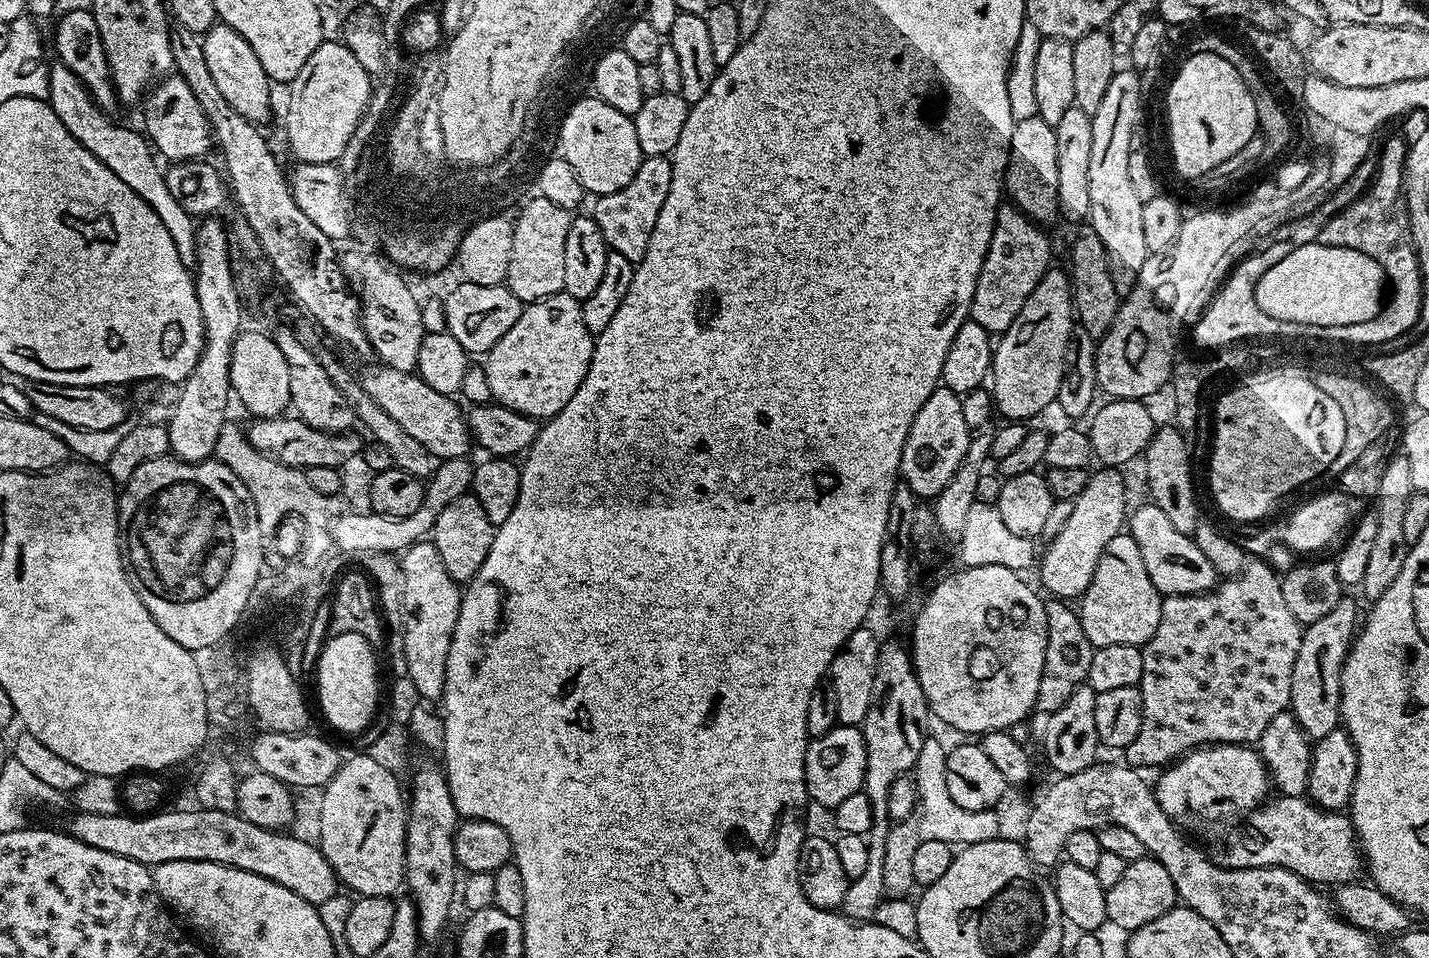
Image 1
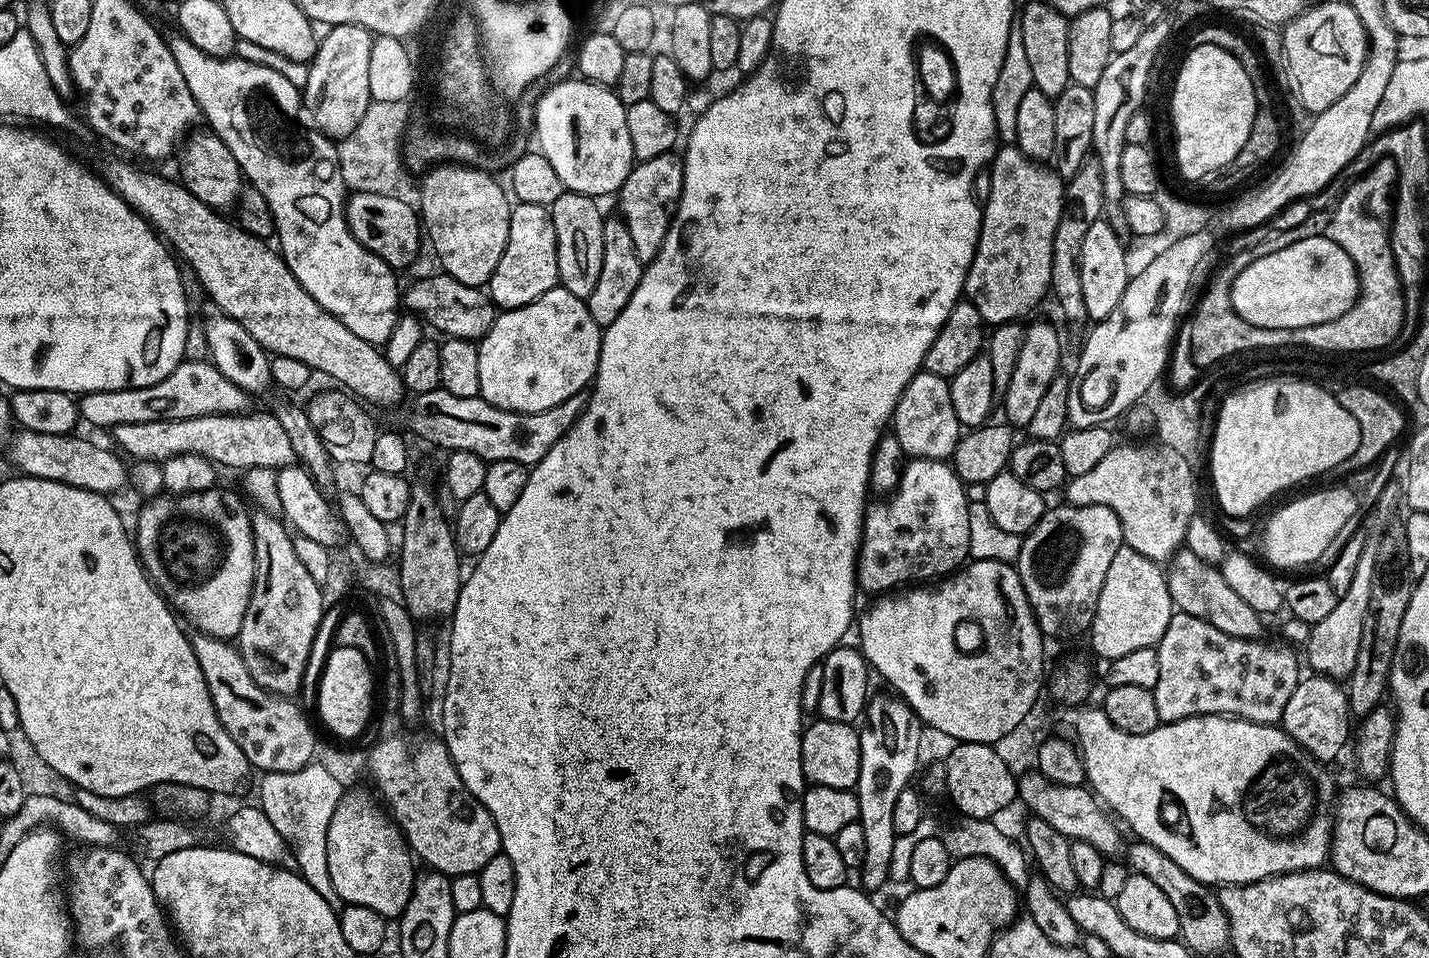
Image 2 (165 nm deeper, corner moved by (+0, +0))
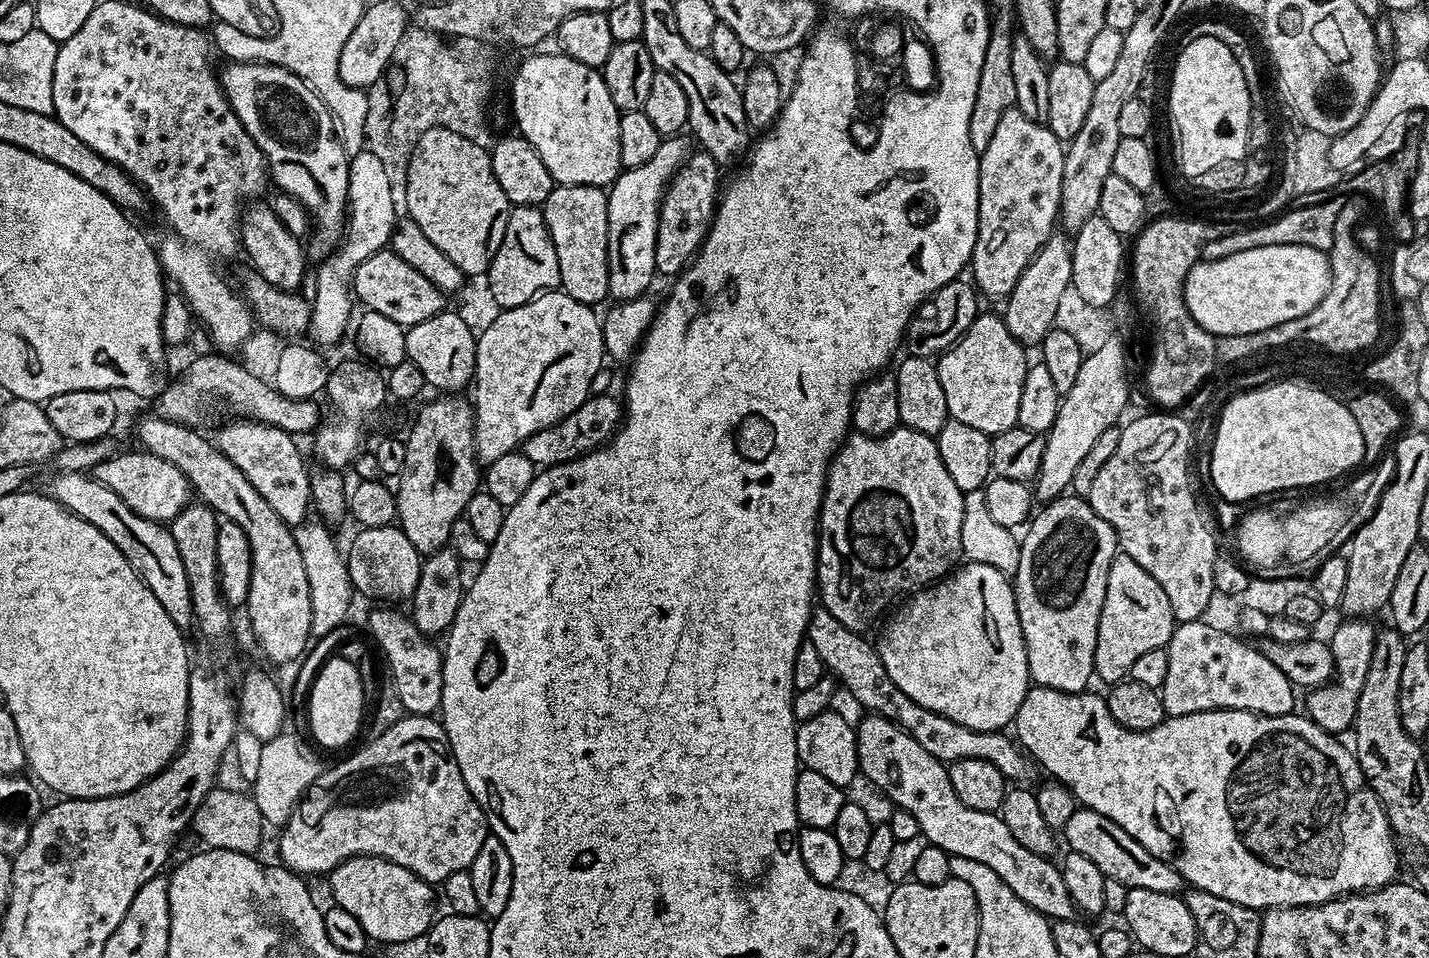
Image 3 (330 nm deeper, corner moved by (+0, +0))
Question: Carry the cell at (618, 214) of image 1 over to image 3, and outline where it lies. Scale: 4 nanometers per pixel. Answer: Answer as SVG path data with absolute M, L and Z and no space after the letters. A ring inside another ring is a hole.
M696 150L685 159L684 165L672 176L660 203L656 271L661 277L675 278L692 263L708 237L716 216L716 206L722 191L722 169L708 152Z

